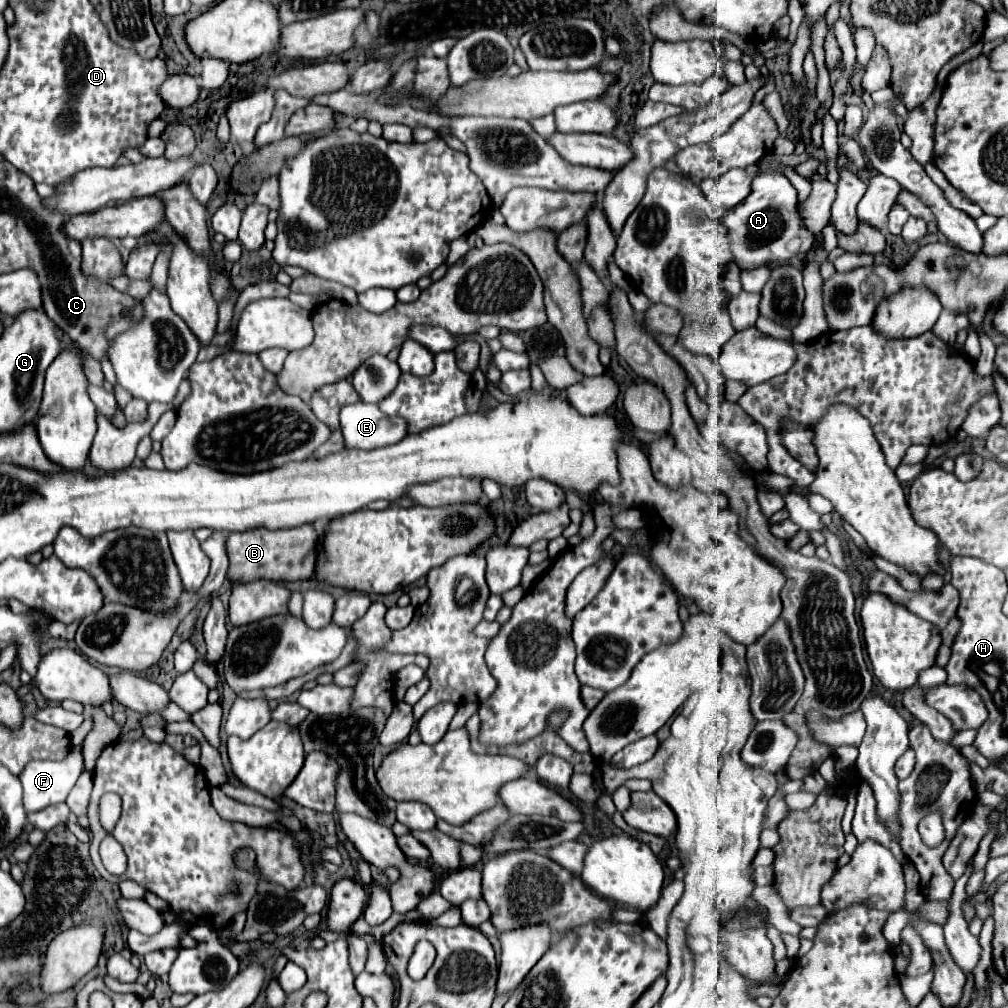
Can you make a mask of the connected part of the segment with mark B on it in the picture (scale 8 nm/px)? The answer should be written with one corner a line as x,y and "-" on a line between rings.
301,525
295,529
253,529
243,533
229,533
225,549
229,555
229,579
235,581
303,581
315,573
315,543
319,533
313,525

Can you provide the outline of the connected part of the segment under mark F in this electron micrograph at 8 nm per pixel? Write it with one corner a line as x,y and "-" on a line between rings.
81,745
61,761
31,761
19,775
23,785
23,805
29,813
53,803
63,803
83,773

